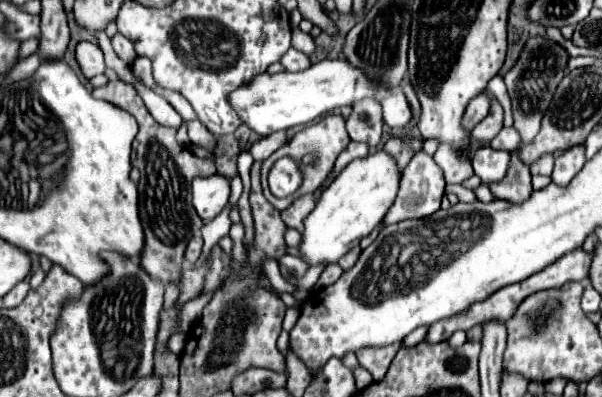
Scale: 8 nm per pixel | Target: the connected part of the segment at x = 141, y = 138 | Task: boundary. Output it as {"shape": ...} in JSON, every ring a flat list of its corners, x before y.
{"shape":[[110,81,106,87,94,89,92,95,96,99,104,99,132,113,138,121,140,131,132,143,132,165,140,171,138,207,140,221,144,227,144,249,140,253,140,265,144,265,144,269,148,269,152,277,160,277,164,283,170,281,178,283,182,273,184,249,192,237,192,227,202,227,202,219,196,215,192,207,190,183,196,175,200,177,214,175,216,167,214,163,198,159,194,153,182,147,176,141,176,129,156,123,132,85,124,81]]}

